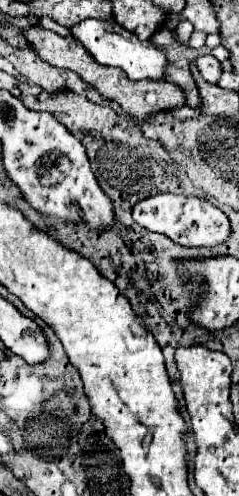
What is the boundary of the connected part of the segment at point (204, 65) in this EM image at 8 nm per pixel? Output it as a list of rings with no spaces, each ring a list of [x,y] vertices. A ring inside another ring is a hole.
[[[211,54],[199,56],[199,58],[195,58],[195,66],[207,82],[217,84],[217,80],[221,76],[221,66],[219,66],[219,60],[215,56],[211,56]]]

